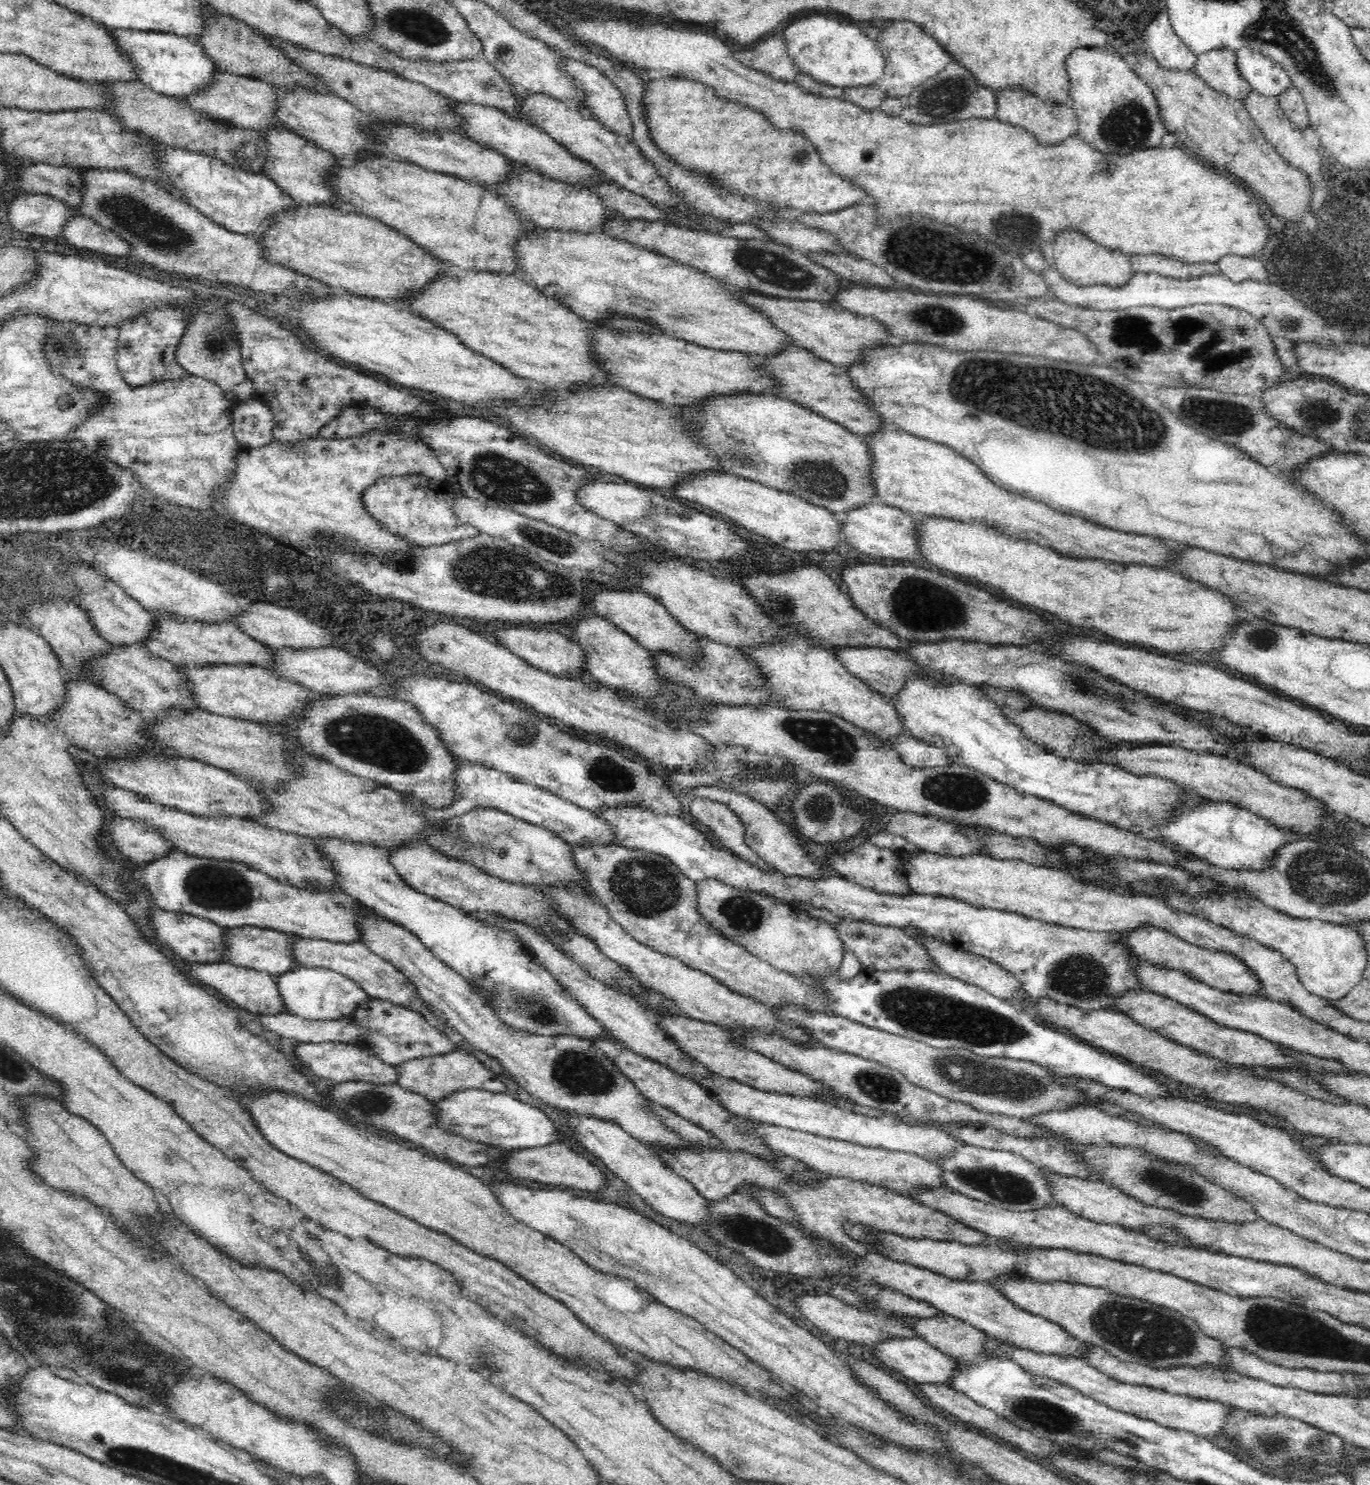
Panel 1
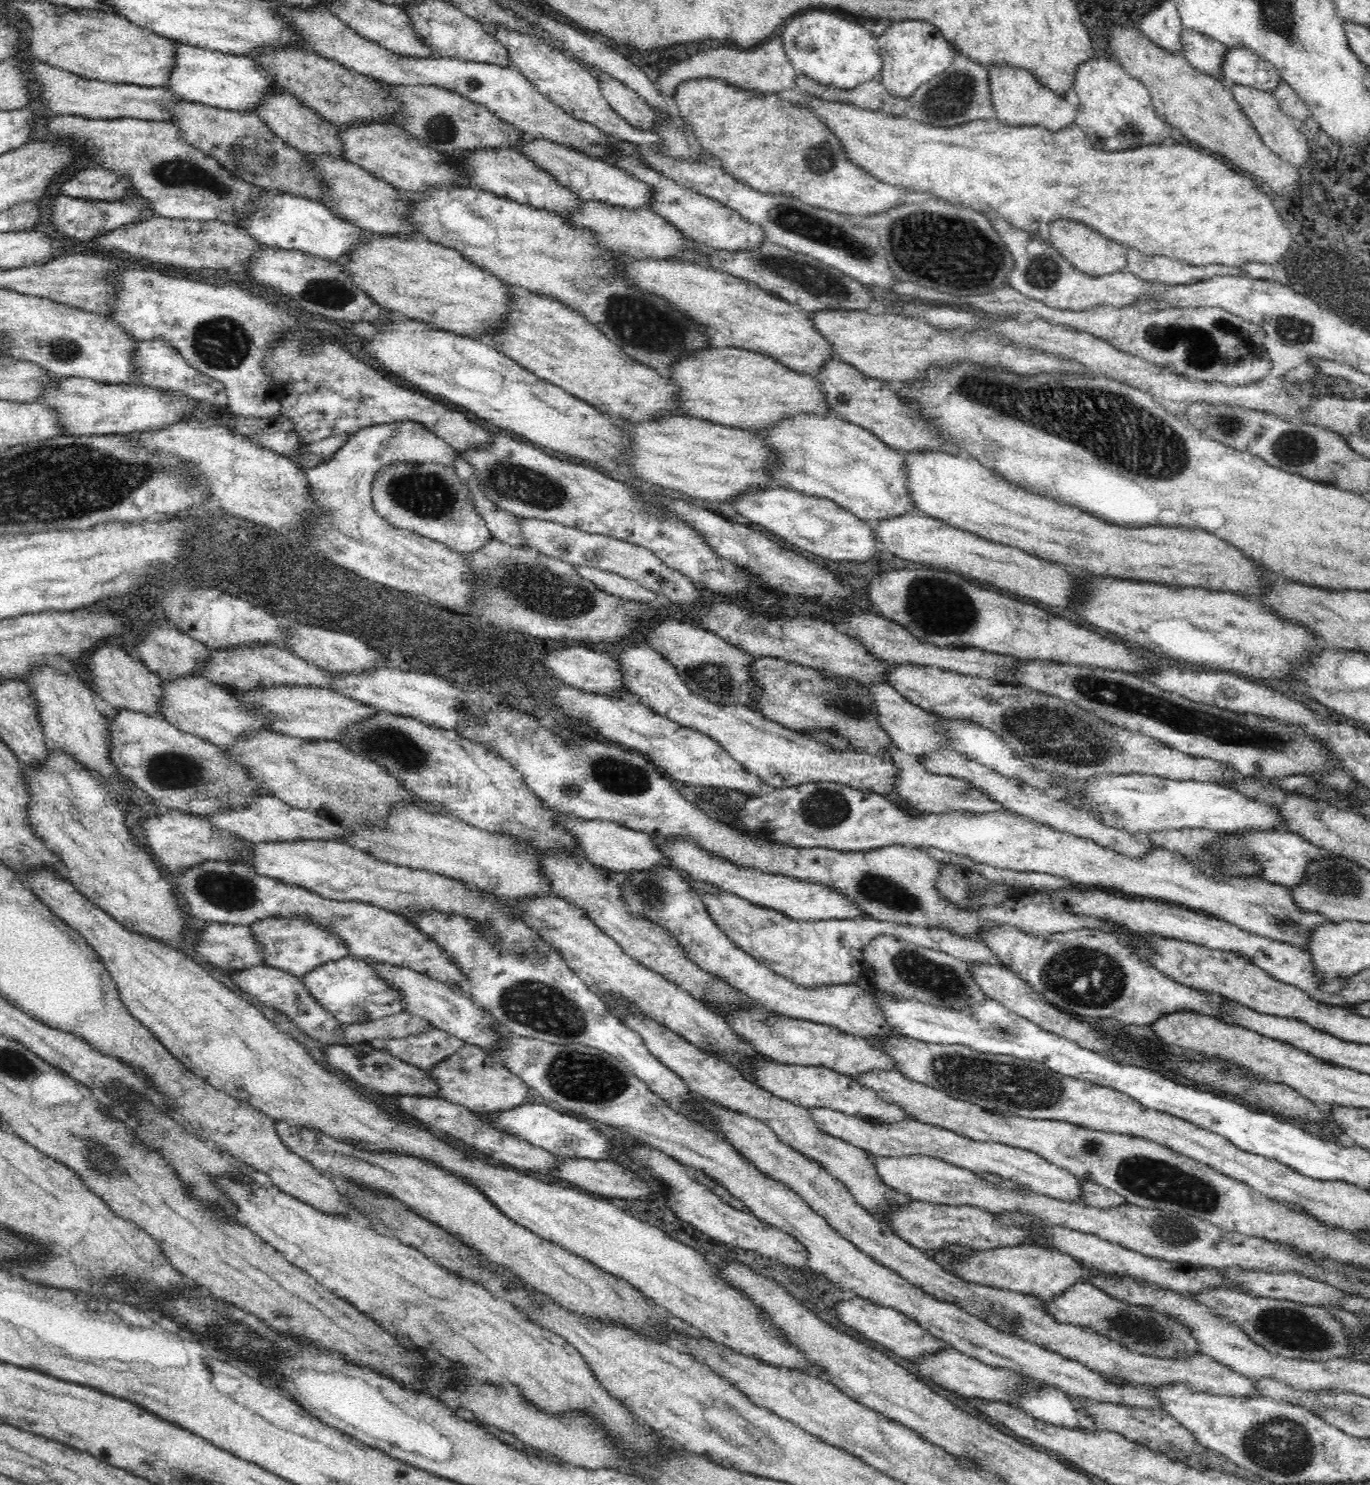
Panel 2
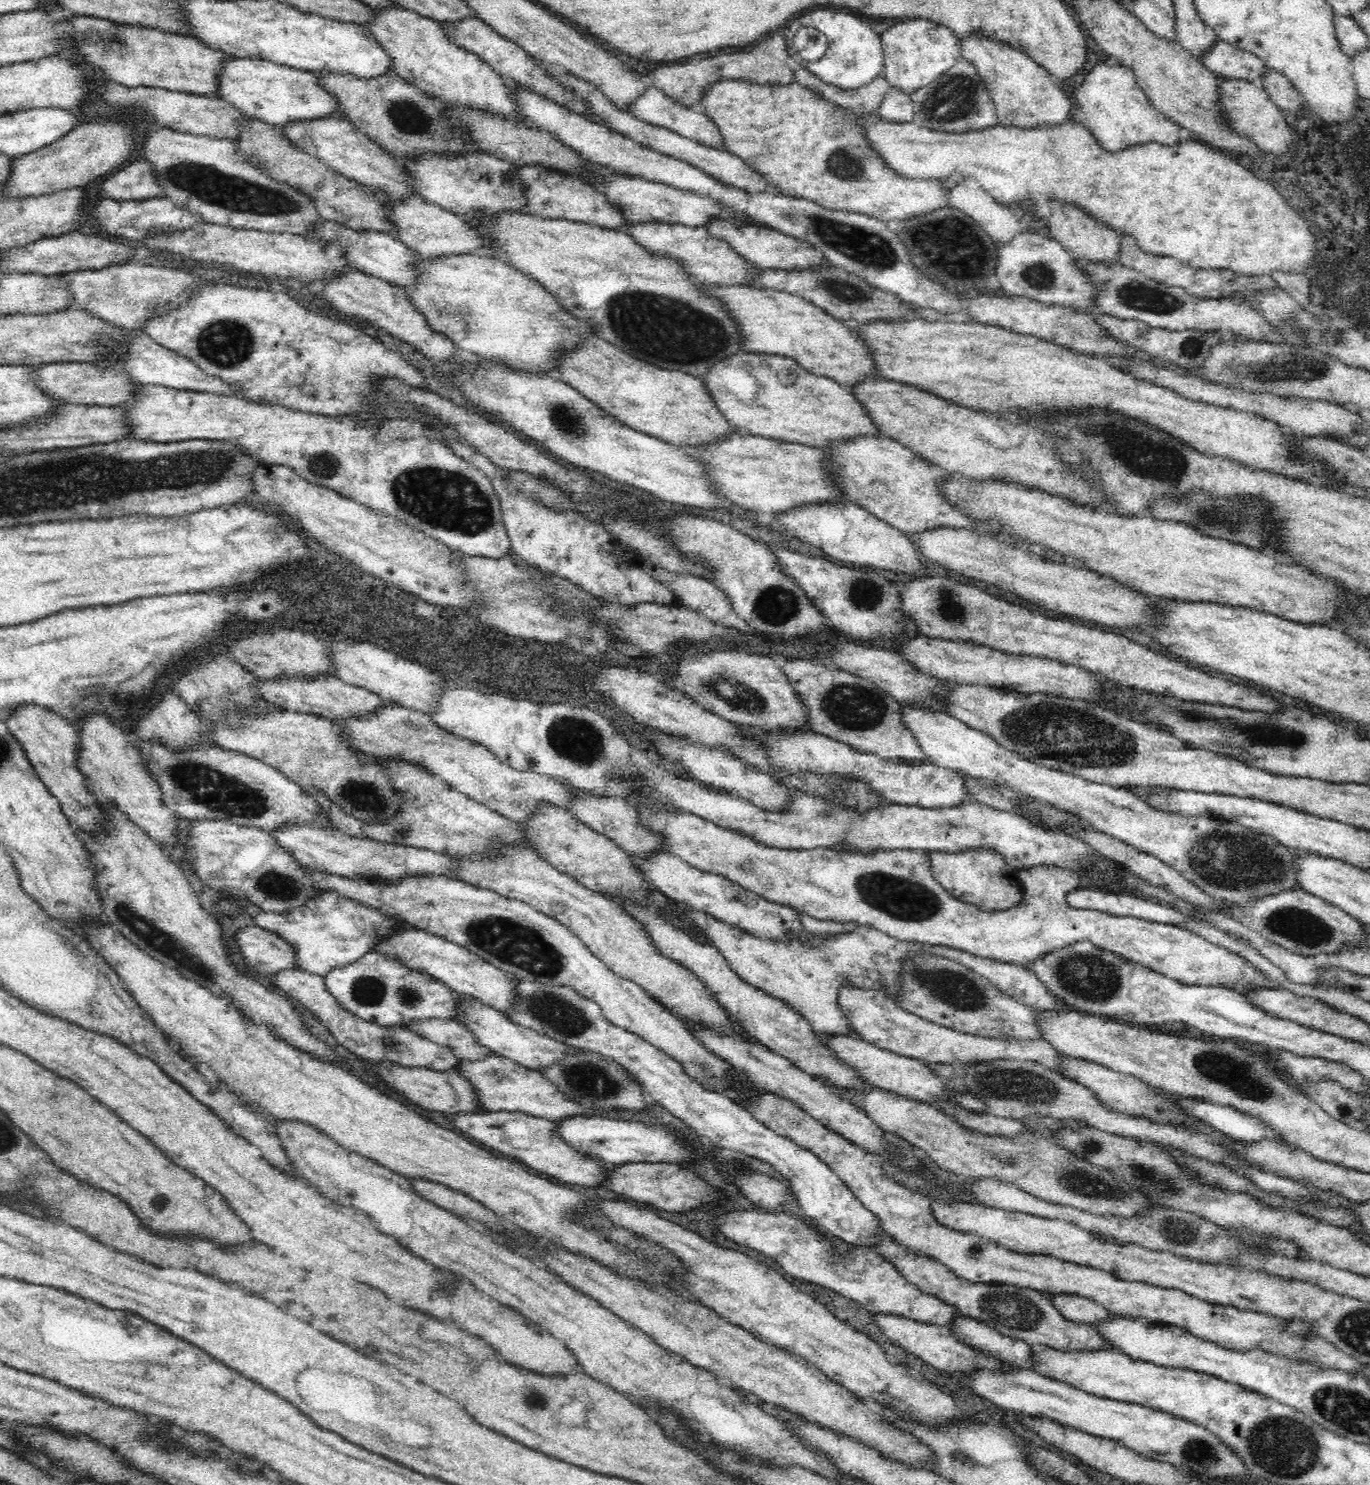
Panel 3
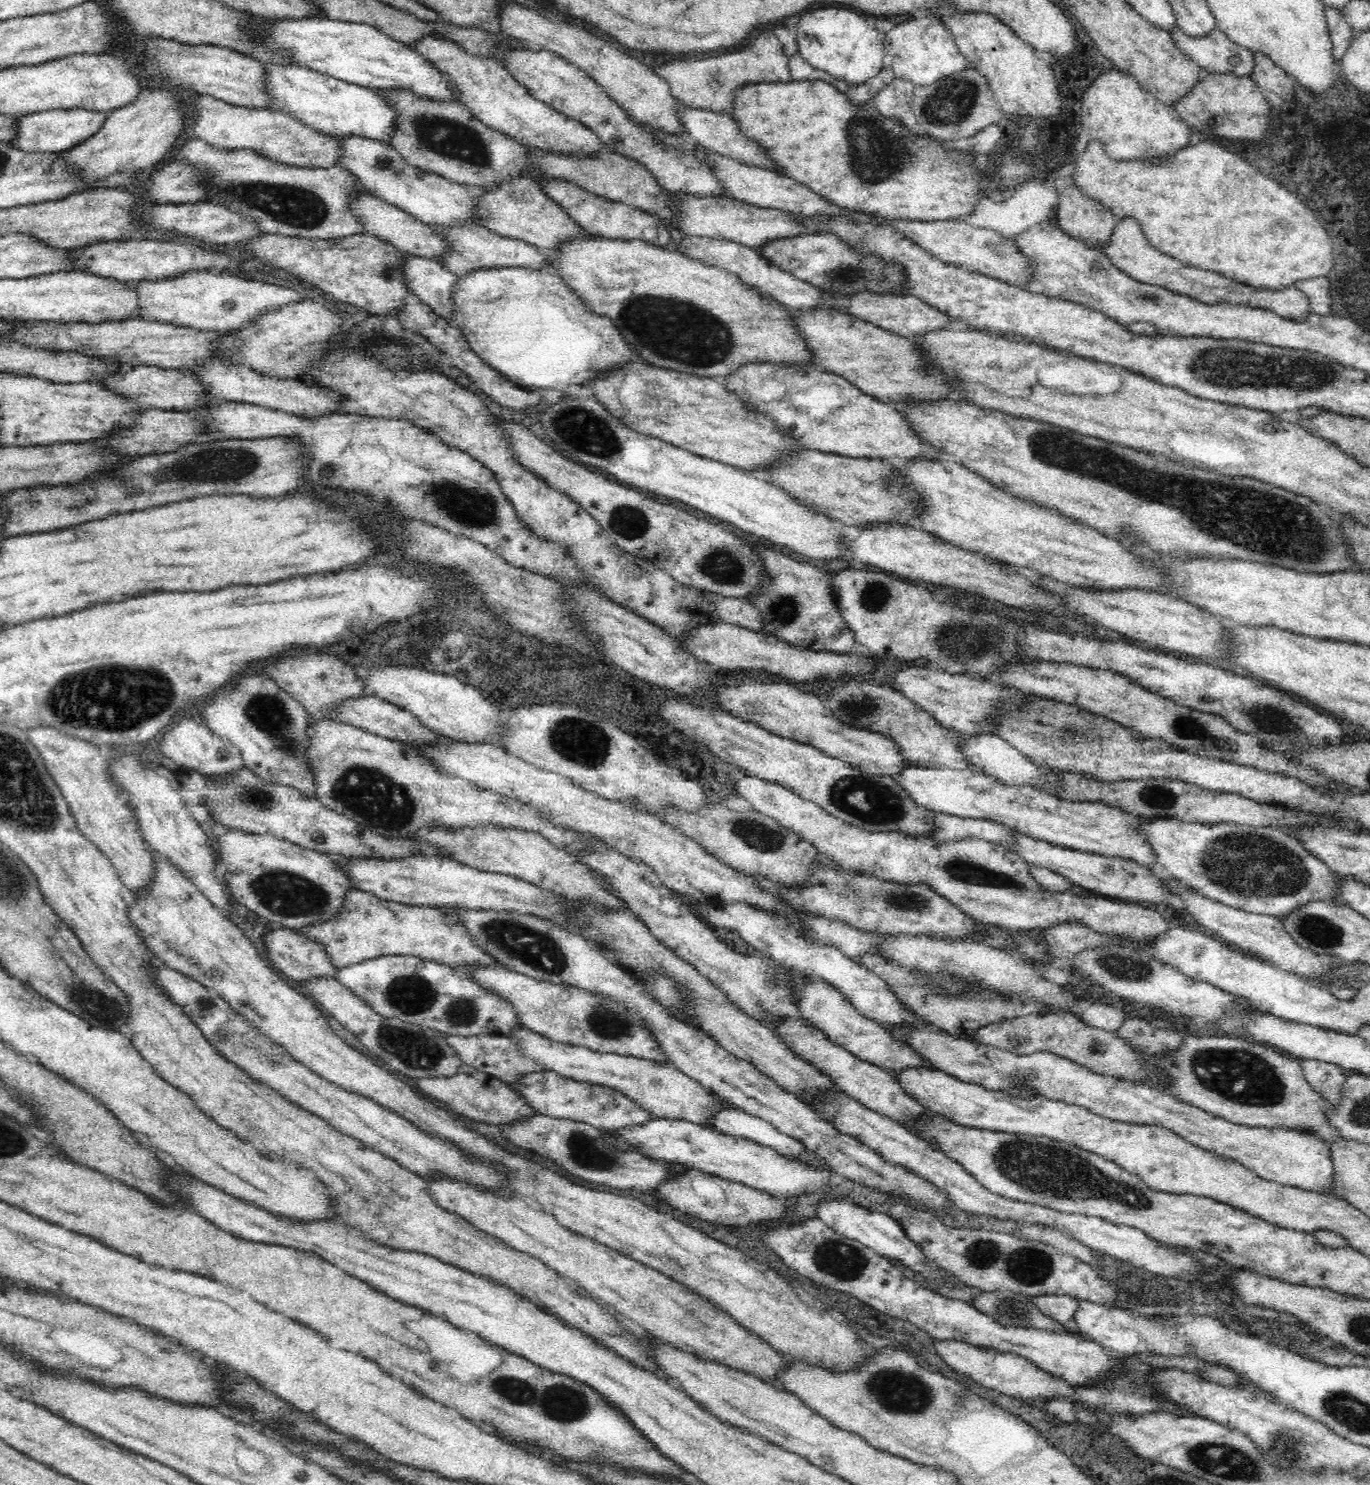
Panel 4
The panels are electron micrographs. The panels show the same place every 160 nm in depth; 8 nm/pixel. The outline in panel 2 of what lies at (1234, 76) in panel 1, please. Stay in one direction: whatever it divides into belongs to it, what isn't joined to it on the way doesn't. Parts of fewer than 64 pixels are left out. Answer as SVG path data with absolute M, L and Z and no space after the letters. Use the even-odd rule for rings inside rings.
M1186 25L1181 26L1179 42L1181 42L1182 54L1190 65L1199 72L1214 75L1223 81L1220 75L1220 66L1228 52L1228 48L1224 44L1206 33L1194 31Z

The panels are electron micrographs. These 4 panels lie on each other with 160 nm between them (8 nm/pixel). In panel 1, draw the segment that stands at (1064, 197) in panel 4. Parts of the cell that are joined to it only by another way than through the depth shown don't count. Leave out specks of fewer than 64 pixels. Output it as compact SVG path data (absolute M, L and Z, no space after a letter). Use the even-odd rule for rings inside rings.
M1064 230L1053 238L1053 259L1056 269L1070 281L1079 285L1125 284L1133 275L1130 256L1118 249L1109 249L1096 243L1078 230Z

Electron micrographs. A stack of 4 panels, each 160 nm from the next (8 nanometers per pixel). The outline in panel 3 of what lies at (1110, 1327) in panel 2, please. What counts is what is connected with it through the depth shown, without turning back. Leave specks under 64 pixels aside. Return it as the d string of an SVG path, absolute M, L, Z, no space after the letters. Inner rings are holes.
M1061 1293L1053 1296L1052 1302L1059 1314L1072 1322L1094 1324L1111 1314L1091 1299L1077 1295Z

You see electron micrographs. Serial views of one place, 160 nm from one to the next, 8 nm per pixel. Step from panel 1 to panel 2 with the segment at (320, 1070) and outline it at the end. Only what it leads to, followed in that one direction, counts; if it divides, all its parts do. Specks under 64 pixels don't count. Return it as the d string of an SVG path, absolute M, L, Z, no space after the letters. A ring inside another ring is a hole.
M326 1046L324 1050L324 1058L326 1063L332 1068L338 1068L344 1075L350 1076L359 1087L374 1089L378 1093L388 1097L419 1097L419 1098L440 1098L441 1084L437 1082L437 1078L426 1069L418 1068L410 1063L406 1063L385 1051L378 1051L374 1048L364 1046L352 1047L330 1047ZM387 1065L388 1070L384 1070L382 1066Z

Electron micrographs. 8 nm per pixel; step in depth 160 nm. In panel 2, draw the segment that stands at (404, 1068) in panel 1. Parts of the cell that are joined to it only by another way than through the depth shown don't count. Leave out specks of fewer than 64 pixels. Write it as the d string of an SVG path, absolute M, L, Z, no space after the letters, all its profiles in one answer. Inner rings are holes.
M467 1043L456 1055L430 1068L430 1072L441 1084L440 1098L468 1107L472 1112L494 1114L526 1104L536 1104L532 1088L510 1070L499 1054Z

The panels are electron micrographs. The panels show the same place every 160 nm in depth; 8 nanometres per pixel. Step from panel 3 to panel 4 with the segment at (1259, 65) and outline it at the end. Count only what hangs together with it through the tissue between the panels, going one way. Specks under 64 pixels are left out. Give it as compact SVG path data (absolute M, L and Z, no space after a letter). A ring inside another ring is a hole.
M1180 27L1169 30L1171 39L1182 53L1199 65L1205 74L1233 73L1250 76L1254 68L1254 54L1250 49L1238 44L1220 29L1210 34L1192 36Z

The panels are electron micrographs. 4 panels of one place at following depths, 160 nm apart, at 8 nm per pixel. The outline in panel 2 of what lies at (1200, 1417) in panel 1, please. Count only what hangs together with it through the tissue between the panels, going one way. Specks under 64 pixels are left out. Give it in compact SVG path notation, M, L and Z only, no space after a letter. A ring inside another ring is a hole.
M513 1035L510 1041L503 1039L501 1048L495 1053L502 1057L512 1072L537 1090L544 1099L557 1102L570 1114L586 1115L586 1118L624 1130L646 1145L664 1152L676 1162L701 1170L739 1198L744 1207L759 1219L792 1233L798 1241L806 1245L810 1253L810 1269L823 1274L826 1286L830 1286L832 1290L852 1290L858 1297L873 1304L898 1309L962 1354L993 1367L1007 1368L1036 1377L1070 1396L1084 1395L1098 1401L1162 1409L1153 1398L1148 1385L1124 1388L1113 1386L1100 1373L1081 1362L1060 1356L1057 1352L1050 1352L1013 1334L996 1330L984 1319L970 1314L958 1305L944 1303L926 1295L921 1288L906 1282L899 1274L858 1250L852 1241L842 1237L824 1217L814 1212L800 1193L781 1180L760 1172L730 1142L671 1110L664 1100L658 1099L642 1080L634 1076L614 1056L580 1044L561 1046L517 1035Z

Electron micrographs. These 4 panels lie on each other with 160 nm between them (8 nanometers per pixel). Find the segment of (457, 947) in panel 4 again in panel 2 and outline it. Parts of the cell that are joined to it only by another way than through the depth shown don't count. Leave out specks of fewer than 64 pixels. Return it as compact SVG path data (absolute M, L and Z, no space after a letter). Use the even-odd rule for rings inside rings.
M306 915L266 917L253 922L250 928L260 941L260 951L266 955L266 965L284 969L299 977L330 961L350 956L350 947L344 939Z

